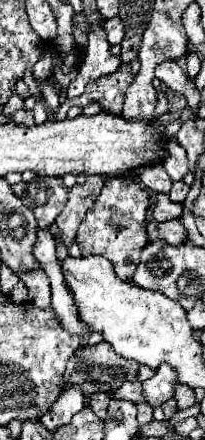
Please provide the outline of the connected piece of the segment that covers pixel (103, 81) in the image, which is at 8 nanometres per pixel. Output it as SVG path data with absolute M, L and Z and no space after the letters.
M122 64L116 72L102 76L94 82L88 82L86 92L75 98L74 100L65 101L54 115L49 114L47 120L56 121L67 118L67 112L72 106L85 107L89 103L97 102L110 114L120 114L122 112L122 104L124 104L124 94L128 90L128 86L132 84L134 76L128 64Z

